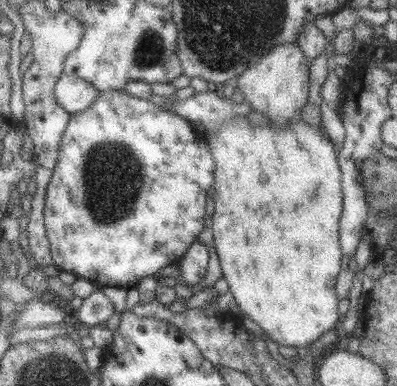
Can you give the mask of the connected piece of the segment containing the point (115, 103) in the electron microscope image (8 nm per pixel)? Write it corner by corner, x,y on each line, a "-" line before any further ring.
124,90
99,91
90,107
70,114
59,143
57,163
53,167
51,179
46,187
43,223
53,264
58,270
70,272
78,278
88,279
97,287
134,288
142,277
148,277
148,275
154,277
156,271
178,262
189,246
197,242
197,236
208,223
207,218
204,219
206,217
204,203
206,203
206,193
214,182
214,163
205,135
198,131
193,123
170,110
159,108
149,99
138,99

